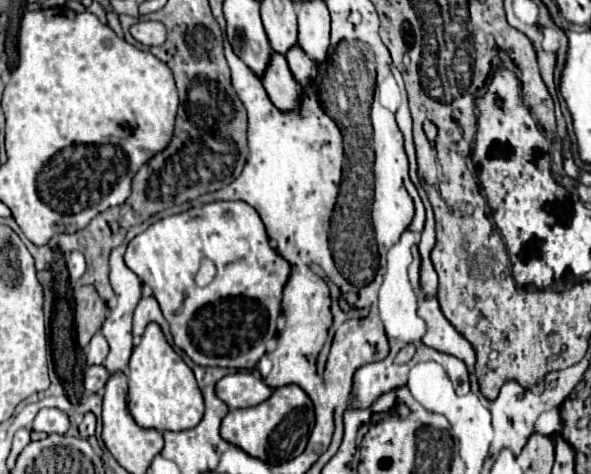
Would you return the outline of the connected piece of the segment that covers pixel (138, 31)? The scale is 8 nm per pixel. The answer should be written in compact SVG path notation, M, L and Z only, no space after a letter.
M152 20L136 22L130 28L130 34L144 46L160 46L166 40L166 28L162 26L162 22L152 22Z

